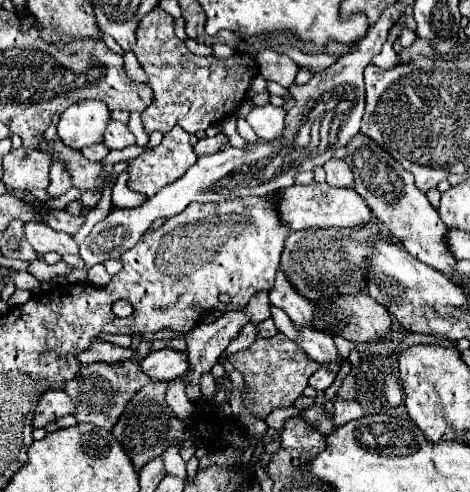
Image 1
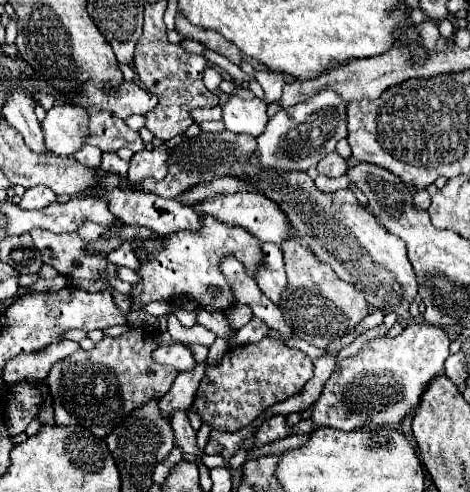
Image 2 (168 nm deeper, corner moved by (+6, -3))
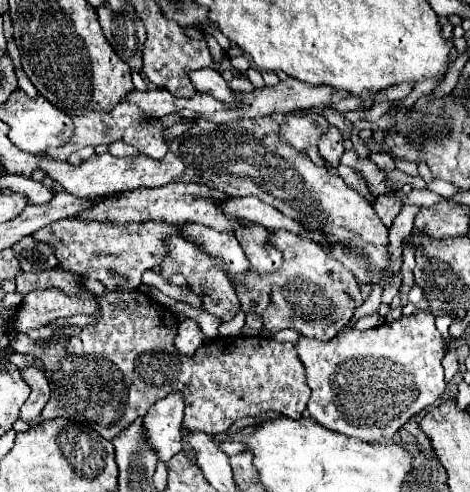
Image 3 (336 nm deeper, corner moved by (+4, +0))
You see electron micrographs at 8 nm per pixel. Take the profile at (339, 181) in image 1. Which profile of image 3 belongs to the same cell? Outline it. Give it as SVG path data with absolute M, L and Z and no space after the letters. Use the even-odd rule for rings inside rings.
M331 127L325 135L323 135L323 141L319 141L319 153L321 153L321 157L329 163L329 165L337 165L339 163L339 159L341 159L341 155L345 153L345 149L343 149L343 137L341 137L341 133L335 129L335 127Z

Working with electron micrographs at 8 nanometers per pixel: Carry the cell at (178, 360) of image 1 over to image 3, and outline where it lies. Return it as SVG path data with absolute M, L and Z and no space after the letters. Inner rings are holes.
M185 319L183 323L179 323L179 329L177 329L177 337L175 337L175 349L181 353L181 355L195 355L195 351L203 345L203 333L201 329L195 325L195 321L191 319Z

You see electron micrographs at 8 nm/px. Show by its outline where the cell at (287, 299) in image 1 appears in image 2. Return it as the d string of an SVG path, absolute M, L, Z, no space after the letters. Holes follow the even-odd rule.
M263 244L263 264L257 268L255 282L269 300L273 300L275 304L281 302L281 294L287 286L287 276L283 254L277 244Z

